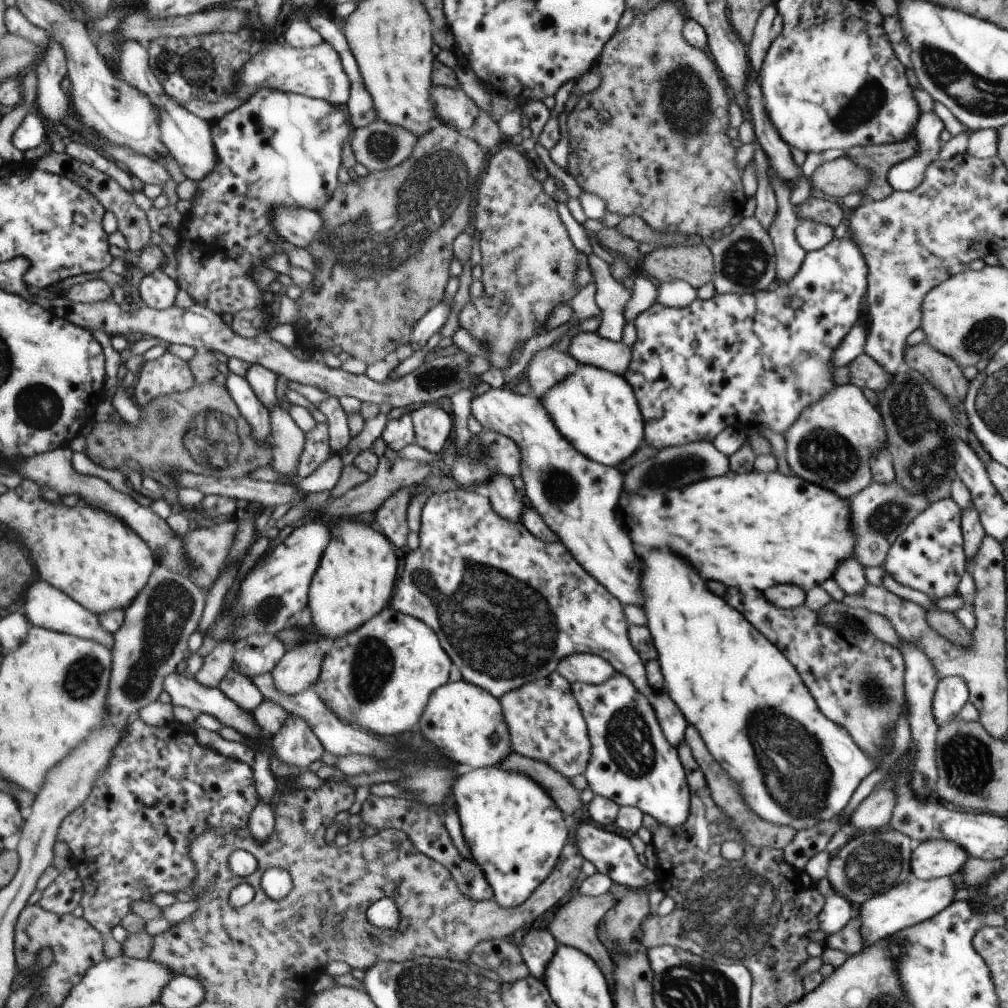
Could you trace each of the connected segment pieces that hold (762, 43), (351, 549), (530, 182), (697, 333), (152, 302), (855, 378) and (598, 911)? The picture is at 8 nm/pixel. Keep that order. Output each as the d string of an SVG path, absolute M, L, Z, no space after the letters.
M774 3L767 4L757 17L755 28L753 28L753 36L751 36L751 42L749 42L749 55L751 70L754 76L758 79L759 70L761 70L761 64L763 64L763 58L765 58L765 52L769 48L772 39L775 37L771 32L772 20L777 14Z
M363 518L332 520L331 534L335 536L323 555L323 564L319 566L319 576L315 576L311 584L311 612L313 612L312 624L318 633L324 638L337 638L347 636L351 630L359 628L363 622L367 622L375 612L388 606L389 598L393 594L395 574L397 574L397 560L391 550L391 542L381 536L381 532L375 532L375 526Z
M502 148L491 155L487 163L485 174L475 192L475 220L473 229L478 232L477 244L480 248L481 268L480 282L483 292L479 298L469 297L469 301L457 314L459 328L467 330L473 338L480 340L487 346L484 357L493 366L493 369L507 369L509 355L515 348L521 348L523 343L537 335L537 330L545 326L551 310L557 304L568 303L575 296L575 270L577 270L577 250L571 246L567 232L557 218L555 202L543 192L543 188L531 178L527 172L525 160L513 148Z
M835 238L818 251L806 252L797 274L789 282L775 279L767 286L767 290L741 296L715 293L713 298L703 301L695 299L685 308L667 308L654 302L647 310L638 314L632 322L635 327L636 340L630 347L630 361L622 376L633 390L643 419L642 444L651 446L655 450L661 450L661 448L683 446L685 443L712 441L727 424L731 424L733 416L739 422L755 422L755 426L765 426L765 428L773 430L775 434L783 436L783 432L789 430L797 422L798 416L802 414L803 410L810 404L817 403L819 399L826 396L827 392L834 390L833 380L831 380L834 370L833 364L831 364L831 354L839 346L845 334L849 332L849 328L855 325L859 318L859 304L865 294L865 276L867 276L868 269L865 257L851 238Z
M163 270L143 276L138 287L140 296L147 306L154 309L168 309L175 304L180 286Z
M863 353L857 355L847 364L849 383L860 389L869 389L880 394L891 382L891 375L887 374L879 364Z
M577 891L570 894L570 900L561 906L557 912L551 918L548 924L547 930L549 934L554 938L559 944L573 947L581 950L591 957L591 960L598 965L598 968L602 970L608 985L610 986L610 992L613 992L613 962L611 962L609 953L596 935L596 928L600 923L601 918L604 914L615 904L615 896L611 892L602 894L601 896L585 896L581 895Z

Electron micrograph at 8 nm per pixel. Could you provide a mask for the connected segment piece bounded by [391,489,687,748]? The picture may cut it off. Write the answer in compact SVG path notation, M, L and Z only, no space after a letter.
M460 489L433 493L427 497L421 510L418 539L417 548L404 550L403 570L399 573L397 588L395 588L395 600L391 600L391 608L395 609L395 612L403 612L403 614L415 617L417 620L423 620L423 624L431 624L434 632L439 632L438 640L443 640L443 648L447 648L447 652L451 652L451 660L455 660L455 666L457 666L463 680L479 685L479 688L484 688L495 697L500 697L513 690L513 688L521 687L522 684L553 674L557 670L557 662L565 659L566 656L574 655L575 652L593 653L603 658L603 660L607 660L613 670L628 677L634 683L634 687L642 692L643 696L646 696L654 707L658 724L661 726L666 740L676 748L678 744L681 744L687 728L686 717L682 715L674 701L663 690L658 691L651 688L650 682L647 681L645 664L629 640L629 624L623 614L623 604L608 589L603 588L602 584L597 584L569 556L569 552L565 550L566 546L561 541L557 540L549 543L539 540L520 522L505 520L505 518L499 516L484 492L465 492Z

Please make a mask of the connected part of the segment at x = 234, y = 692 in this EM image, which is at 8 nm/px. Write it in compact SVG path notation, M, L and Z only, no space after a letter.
M234 669L228 672L227 678L223 678L219 688L241 708L251 713L266 701L266 696L251 677Z

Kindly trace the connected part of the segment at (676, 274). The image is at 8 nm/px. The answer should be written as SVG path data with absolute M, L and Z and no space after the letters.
M659 246L642 256L643 268L657 282L682 280L691 288L714 279L714 260L710 249L698 246Z

